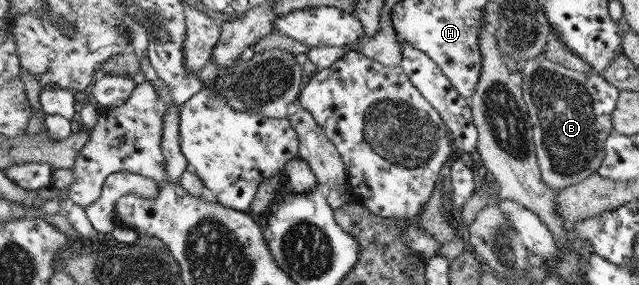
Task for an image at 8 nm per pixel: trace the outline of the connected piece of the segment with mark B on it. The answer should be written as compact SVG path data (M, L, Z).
M533 58L519 62L521 69L517 79L527 110L534 126L534 146L543 182L560 191L588 178L600 168L604 158L604 145L612 128L612 112L615 110L619 91L597 72L575 72L551 62L551 59Z

